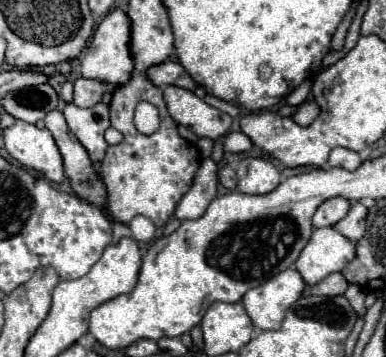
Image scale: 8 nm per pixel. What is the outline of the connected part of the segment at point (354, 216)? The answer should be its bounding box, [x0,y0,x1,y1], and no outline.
[333,203,367,243]

